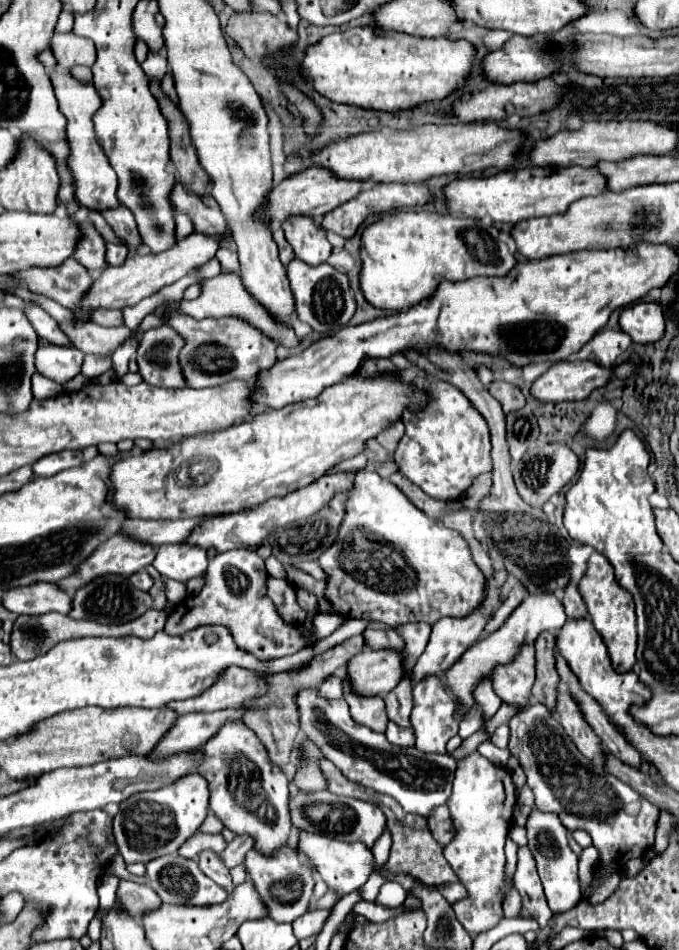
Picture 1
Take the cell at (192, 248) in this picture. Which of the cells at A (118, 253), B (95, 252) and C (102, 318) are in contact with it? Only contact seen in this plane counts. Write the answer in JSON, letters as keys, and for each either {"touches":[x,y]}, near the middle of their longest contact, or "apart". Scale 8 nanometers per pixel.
{"A":{"touches":[122,263]},"B":{"touches":[101,270]},"C":{"touches":[104,308]}}

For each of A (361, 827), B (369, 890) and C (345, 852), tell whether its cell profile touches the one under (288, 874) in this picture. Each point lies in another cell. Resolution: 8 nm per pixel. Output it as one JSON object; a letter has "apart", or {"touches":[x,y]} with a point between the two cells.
{"A":"apart","B":"apart","C":{"touches":[312,867]}}

